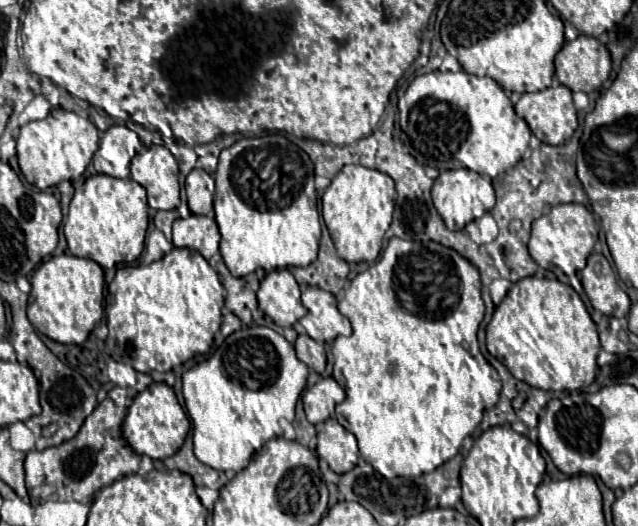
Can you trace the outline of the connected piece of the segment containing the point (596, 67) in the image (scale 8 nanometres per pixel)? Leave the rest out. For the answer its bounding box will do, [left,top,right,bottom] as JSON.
[555,35,611,93]

